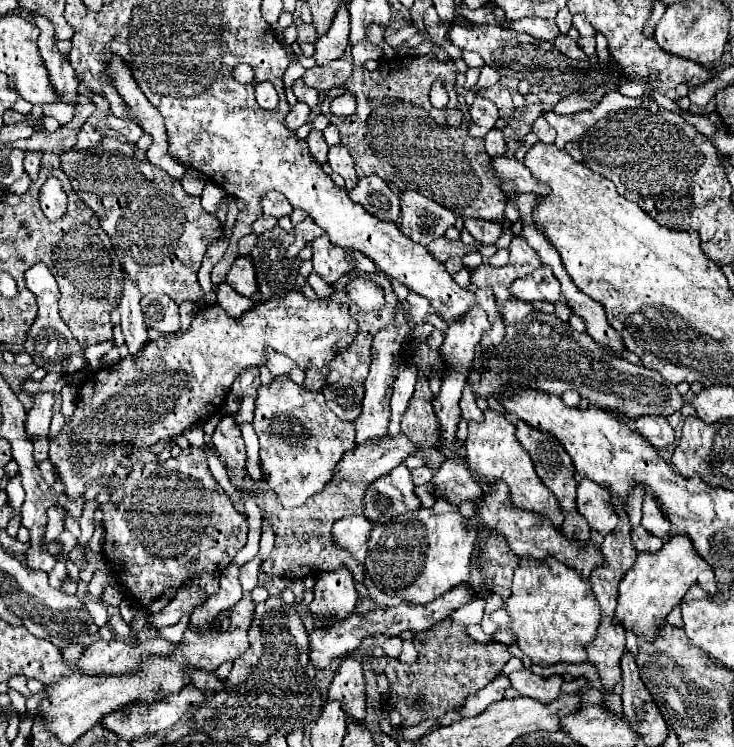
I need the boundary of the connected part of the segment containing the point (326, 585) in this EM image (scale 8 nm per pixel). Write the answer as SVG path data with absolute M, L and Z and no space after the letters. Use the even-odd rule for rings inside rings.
M338 568L332 572L322 572L316 578L314 600L308 606L314 620L346 620L354 614L358 592L354 588L354 578L348 568Z

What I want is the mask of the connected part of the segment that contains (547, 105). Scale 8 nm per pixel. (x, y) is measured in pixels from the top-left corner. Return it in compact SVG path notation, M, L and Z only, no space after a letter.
M531 85L530 93L537 95L541 103L544 105L542 112L551 110L553 106L561 100L560 94L544 92L543 90L540 90L538 86Z

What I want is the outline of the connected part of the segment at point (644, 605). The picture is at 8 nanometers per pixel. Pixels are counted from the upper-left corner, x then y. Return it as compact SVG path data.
M676 534L658 552L638 554L634 566L624 574L620 582L616 620L620 620L624 628L634 630L634 634L642 634L646 640L652 640L654 634L658 634L664 618L674 606L682 602L694 582L700 582L708 594L716 594L718 590L712 566L696 552L692 540L686 534Z

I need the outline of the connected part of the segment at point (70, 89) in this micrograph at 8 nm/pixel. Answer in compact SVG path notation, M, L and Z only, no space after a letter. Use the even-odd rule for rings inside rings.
M34 16L34 24L40 28L38 38L38 50L44 60L44 66L50 74L50 82L54 86L54 92L58 94L60 102L76 108L78 106L78 78L74 76L74 68L70 68L70 62L64 54L56 48L54 38L54 26L44 16Z

